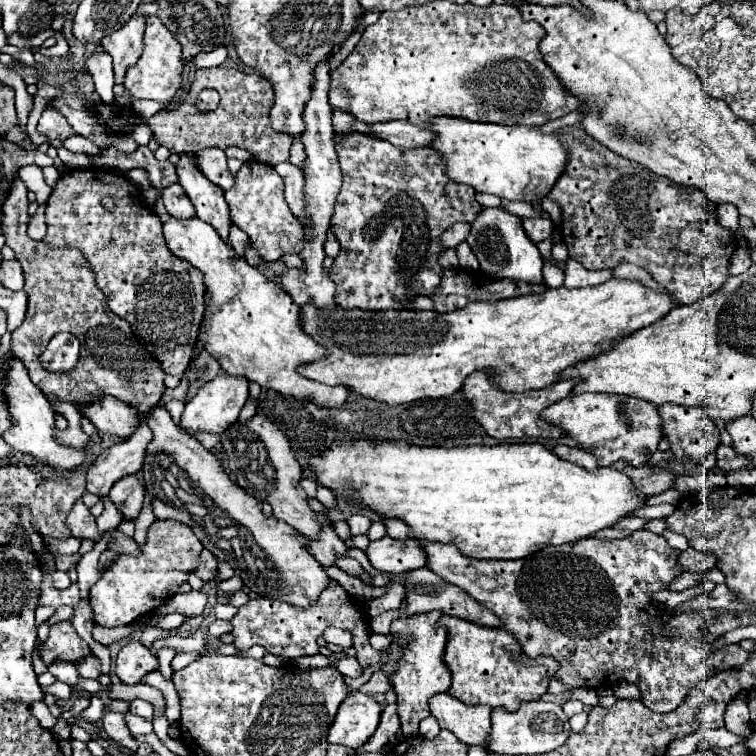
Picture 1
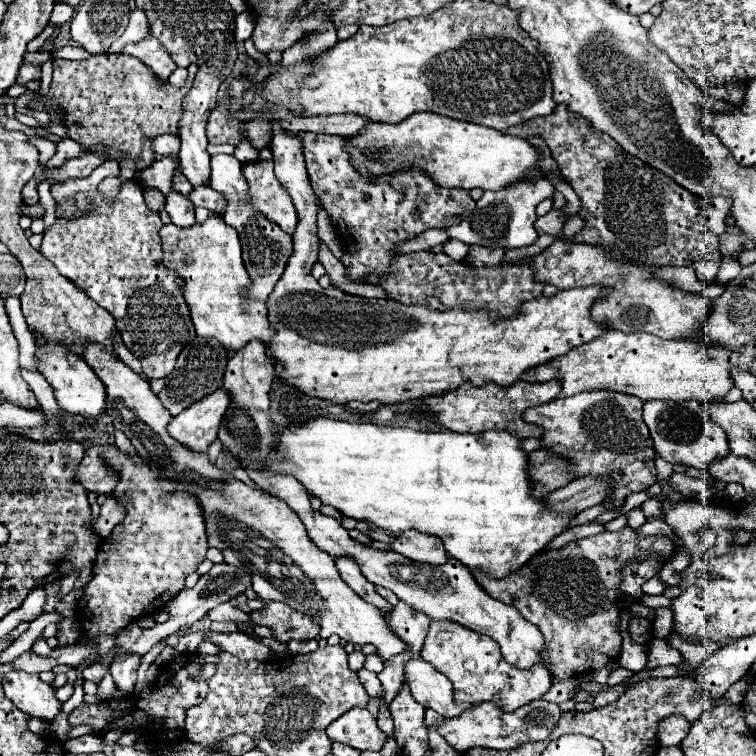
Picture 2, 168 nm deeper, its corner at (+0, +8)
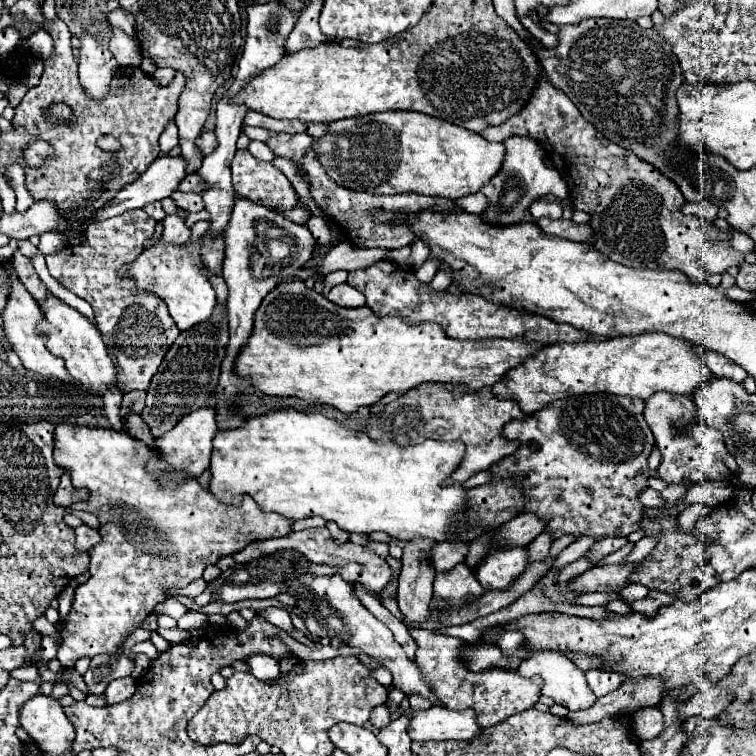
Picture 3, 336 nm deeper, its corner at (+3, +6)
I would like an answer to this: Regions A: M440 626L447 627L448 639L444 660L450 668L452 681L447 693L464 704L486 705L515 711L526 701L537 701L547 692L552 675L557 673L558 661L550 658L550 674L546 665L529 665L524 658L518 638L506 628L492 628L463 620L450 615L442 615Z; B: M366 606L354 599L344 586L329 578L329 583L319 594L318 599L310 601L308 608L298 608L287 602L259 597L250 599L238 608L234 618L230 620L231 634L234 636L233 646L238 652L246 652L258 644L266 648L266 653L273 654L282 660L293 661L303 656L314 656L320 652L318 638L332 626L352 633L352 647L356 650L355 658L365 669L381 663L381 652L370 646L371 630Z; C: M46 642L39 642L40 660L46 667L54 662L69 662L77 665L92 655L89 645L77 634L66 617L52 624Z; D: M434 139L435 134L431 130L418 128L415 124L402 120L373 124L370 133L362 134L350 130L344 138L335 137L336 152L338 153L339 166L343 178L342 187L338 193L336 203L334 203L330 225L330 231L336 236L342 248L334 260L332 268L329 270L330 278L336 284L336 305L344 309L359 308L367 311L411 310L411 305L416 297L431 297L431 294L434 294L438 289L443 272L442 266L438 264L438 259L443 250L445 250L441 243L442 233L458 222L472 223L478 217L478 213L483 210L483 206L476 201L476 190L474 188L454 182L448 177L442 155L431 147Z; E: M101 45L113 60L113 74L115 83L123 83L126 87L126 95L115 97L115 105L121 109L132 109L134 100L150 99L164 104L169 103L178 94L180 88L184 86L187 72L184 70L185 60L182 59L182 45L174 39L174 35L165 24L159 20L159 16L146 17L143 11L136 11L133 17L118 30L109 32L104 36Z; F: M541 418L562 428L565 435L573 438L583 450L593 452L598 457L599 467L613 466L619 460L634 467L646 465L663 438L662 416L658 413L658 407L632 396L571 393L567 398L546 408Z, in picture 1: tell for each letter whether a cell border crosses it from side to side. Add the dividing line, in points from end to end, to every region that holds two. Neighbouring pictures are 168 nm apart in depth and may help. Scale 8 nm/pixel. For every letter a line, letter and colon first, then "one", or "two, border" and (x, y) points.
A: one
B: one
C: one
D: two, border (369, 133), (402, 147), (430, 147)
E: two, border (147, 17), (142, 35), (141, 53), (125, 70), (123, 82)
F: one

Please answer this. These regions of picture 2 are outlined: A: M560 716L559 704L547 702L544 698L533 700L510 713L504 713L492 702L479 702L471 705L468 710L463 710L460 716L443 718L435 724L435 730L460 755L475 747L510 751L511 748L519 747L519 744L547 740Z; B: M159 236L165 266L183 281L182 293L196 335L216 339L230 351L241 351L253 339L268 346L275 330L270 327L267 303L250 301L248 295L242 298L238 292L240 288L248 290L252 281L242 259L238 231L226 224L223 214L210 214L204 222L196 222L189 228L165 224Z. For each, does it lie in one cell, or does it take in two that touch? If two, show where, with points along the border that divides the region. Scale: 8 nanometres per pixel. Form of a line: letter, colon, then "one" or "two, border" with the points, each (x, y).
A: one
B: one

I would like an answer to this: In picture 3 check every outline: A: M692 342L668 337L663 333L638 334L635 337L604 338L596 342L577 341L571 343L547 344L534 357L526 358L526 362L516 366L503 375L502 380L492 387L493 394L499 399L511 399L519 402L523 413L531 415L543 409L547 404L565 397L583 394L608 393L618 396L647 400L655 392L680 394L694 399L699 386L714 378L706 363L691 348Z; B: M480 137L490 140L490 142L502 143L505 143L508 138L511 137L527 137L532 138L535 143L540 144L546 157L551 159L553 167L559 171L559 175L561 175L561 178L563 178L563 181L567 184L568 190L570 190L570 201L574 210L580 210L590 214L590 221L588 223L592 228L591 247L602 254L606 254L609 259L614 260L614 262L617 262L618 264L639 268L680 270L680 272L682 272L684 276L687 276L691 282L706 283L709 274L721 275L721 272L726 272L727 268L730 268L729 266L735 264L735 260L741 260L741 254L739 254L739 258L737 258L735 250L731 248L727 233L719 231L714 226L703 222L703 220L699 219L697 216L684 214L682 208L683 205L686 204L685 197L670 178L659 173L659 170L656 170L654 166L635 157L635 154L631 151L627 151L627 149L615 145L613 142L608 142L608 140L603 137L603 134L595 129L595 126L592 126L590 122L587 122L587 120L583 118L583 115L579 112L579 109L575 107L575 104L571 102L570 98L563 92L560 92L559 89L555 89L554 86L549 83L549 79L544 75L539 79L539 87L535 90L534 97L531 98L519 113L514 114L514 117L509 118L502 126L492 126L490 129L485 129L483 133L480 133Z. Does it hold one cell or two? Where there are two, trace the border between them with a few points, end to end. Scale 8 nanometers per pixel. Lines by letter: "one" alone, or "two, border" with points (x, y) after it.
A: one
B: one

